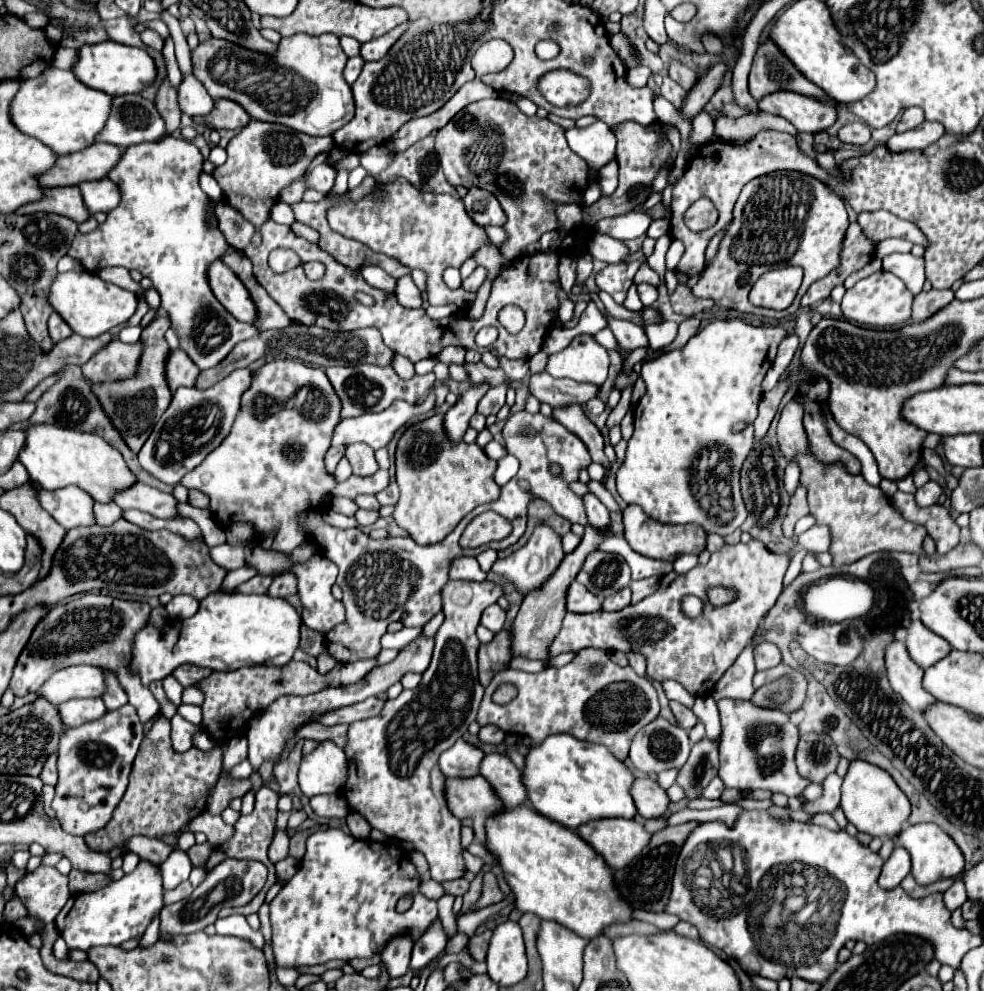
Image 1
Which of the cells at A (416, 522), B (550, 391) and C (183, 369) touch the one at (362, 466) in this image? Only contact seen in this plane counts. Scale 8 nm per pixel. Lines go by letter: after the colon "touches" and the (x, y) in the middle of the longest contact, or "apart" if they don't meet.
A: apart
B: apart
C: apart

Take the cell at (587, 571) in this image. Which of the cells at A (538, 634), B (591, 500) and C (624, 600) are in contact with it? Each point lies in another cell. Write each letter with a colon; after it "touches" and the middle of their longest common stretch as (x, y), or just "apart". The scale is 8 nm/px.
A: touches (584, 563)
B: apart
C: touches (615, 591)

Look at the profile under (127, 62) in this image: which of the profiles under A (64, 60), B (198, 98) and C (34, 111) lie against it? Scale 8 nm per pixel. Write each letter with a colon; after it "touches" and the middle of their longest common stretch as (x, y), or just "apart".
A: touches (78, 60)
B: apart
C: touches (90, 86)

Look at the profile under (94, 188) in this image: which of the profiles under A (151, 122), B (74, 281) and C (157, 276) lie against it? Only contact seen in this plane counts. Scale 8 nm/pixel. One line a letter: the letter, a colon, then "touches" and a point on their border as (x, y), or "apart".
A: apart
B: apart
C: touches (120, 193)

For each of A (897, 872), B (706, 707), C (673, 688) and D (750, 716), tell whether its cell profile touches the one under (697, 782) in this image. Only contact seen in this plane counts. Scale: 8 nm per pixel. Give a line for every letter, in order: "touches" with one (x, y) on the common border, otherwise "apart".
A: apart
B: touches (710, 738)
C: apart
D: touches (718, 757)

